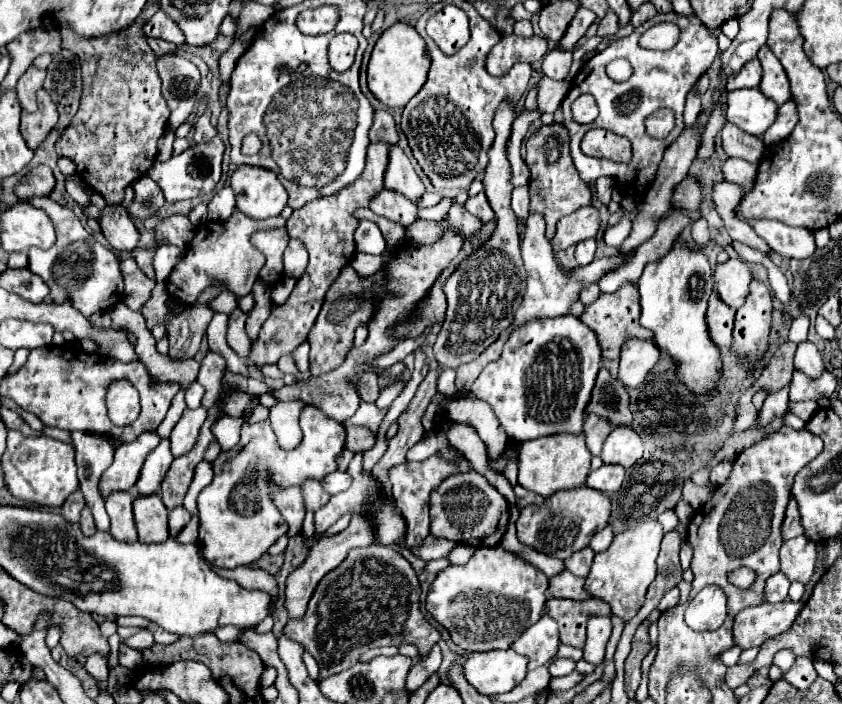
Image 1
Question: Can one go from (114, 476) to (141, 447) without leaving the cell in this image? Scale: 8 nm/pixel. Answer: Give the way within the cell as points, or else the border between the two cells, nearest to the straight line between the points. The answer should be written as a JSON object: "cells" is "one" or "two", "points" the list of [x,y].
{"cells":"one","points":[[127,463]]}

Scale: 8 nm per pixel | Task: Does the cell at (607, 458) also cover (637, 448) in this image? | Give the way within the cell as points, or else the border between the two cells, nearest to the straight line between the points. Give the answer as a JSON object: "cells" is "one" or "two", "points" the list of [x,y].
{"cells":"one","points":[[622,454]]}

